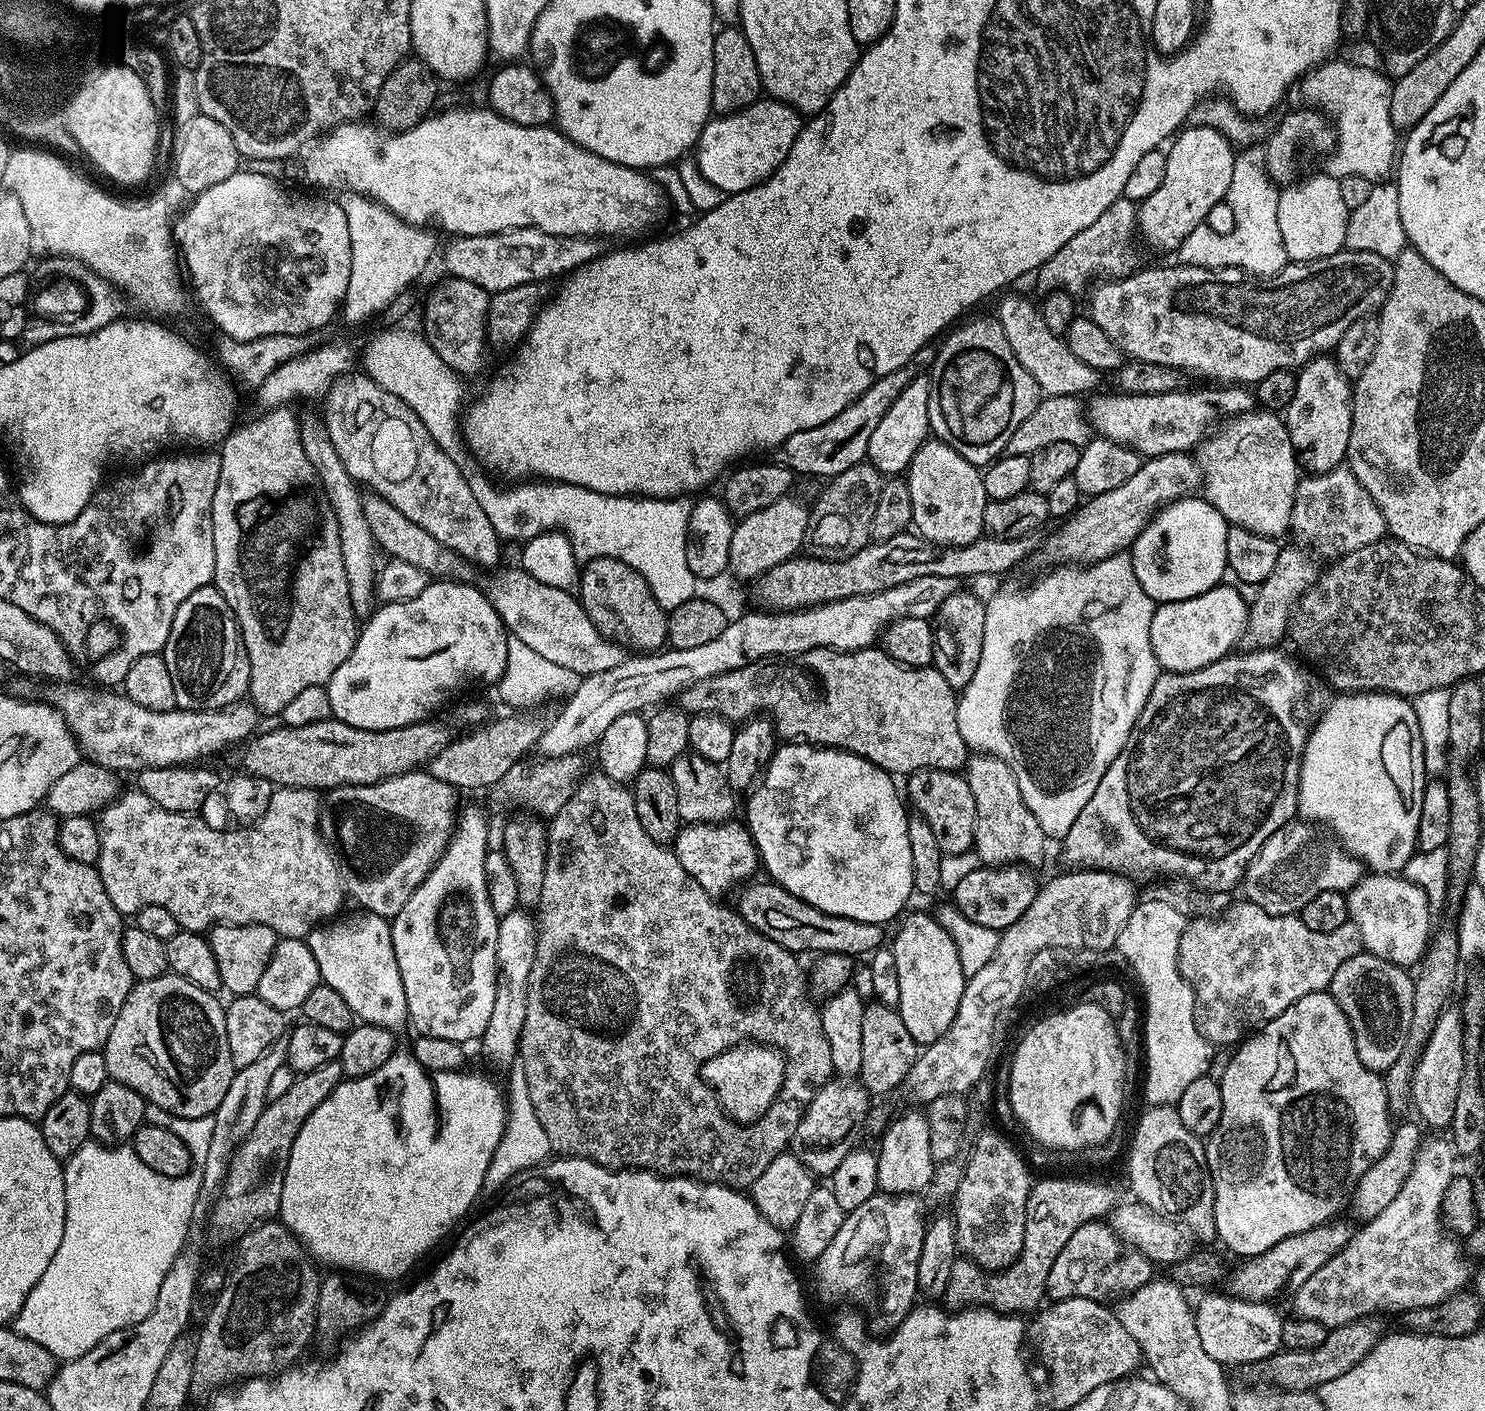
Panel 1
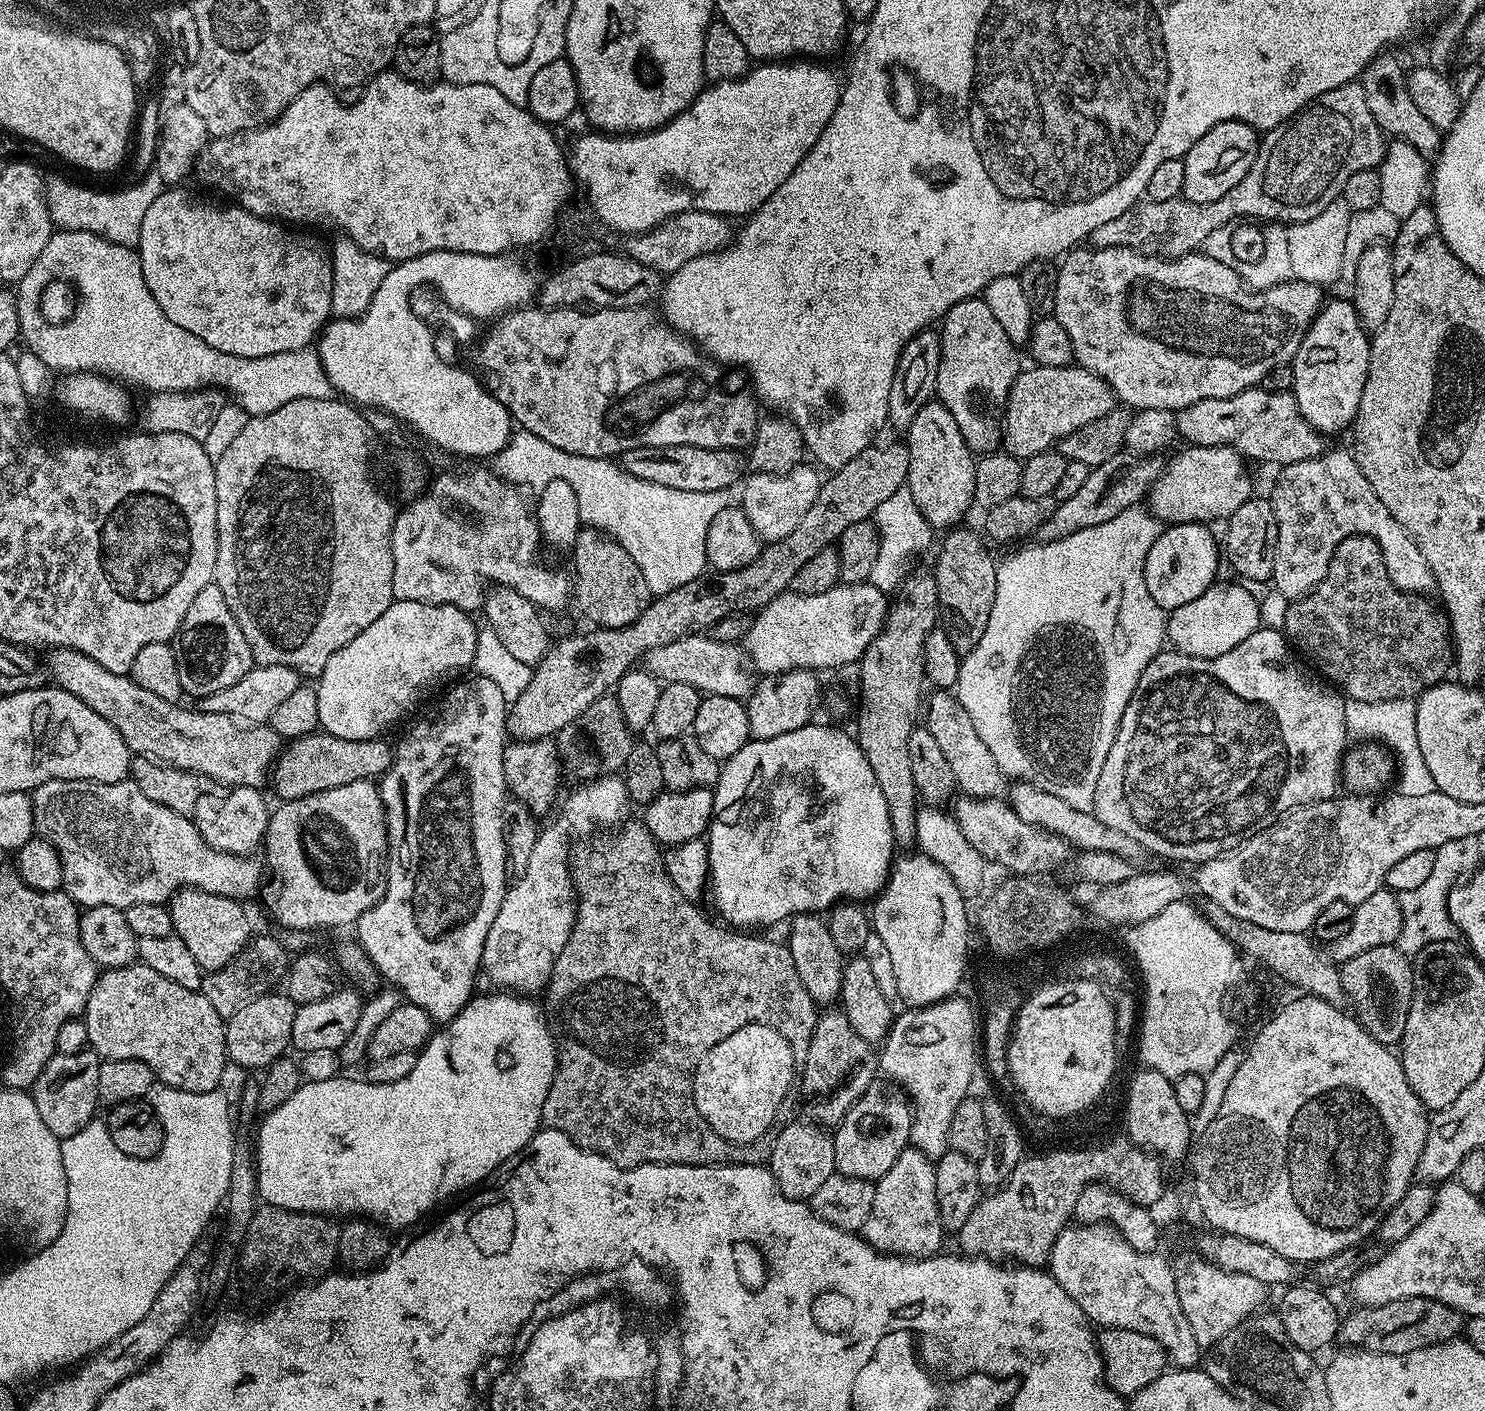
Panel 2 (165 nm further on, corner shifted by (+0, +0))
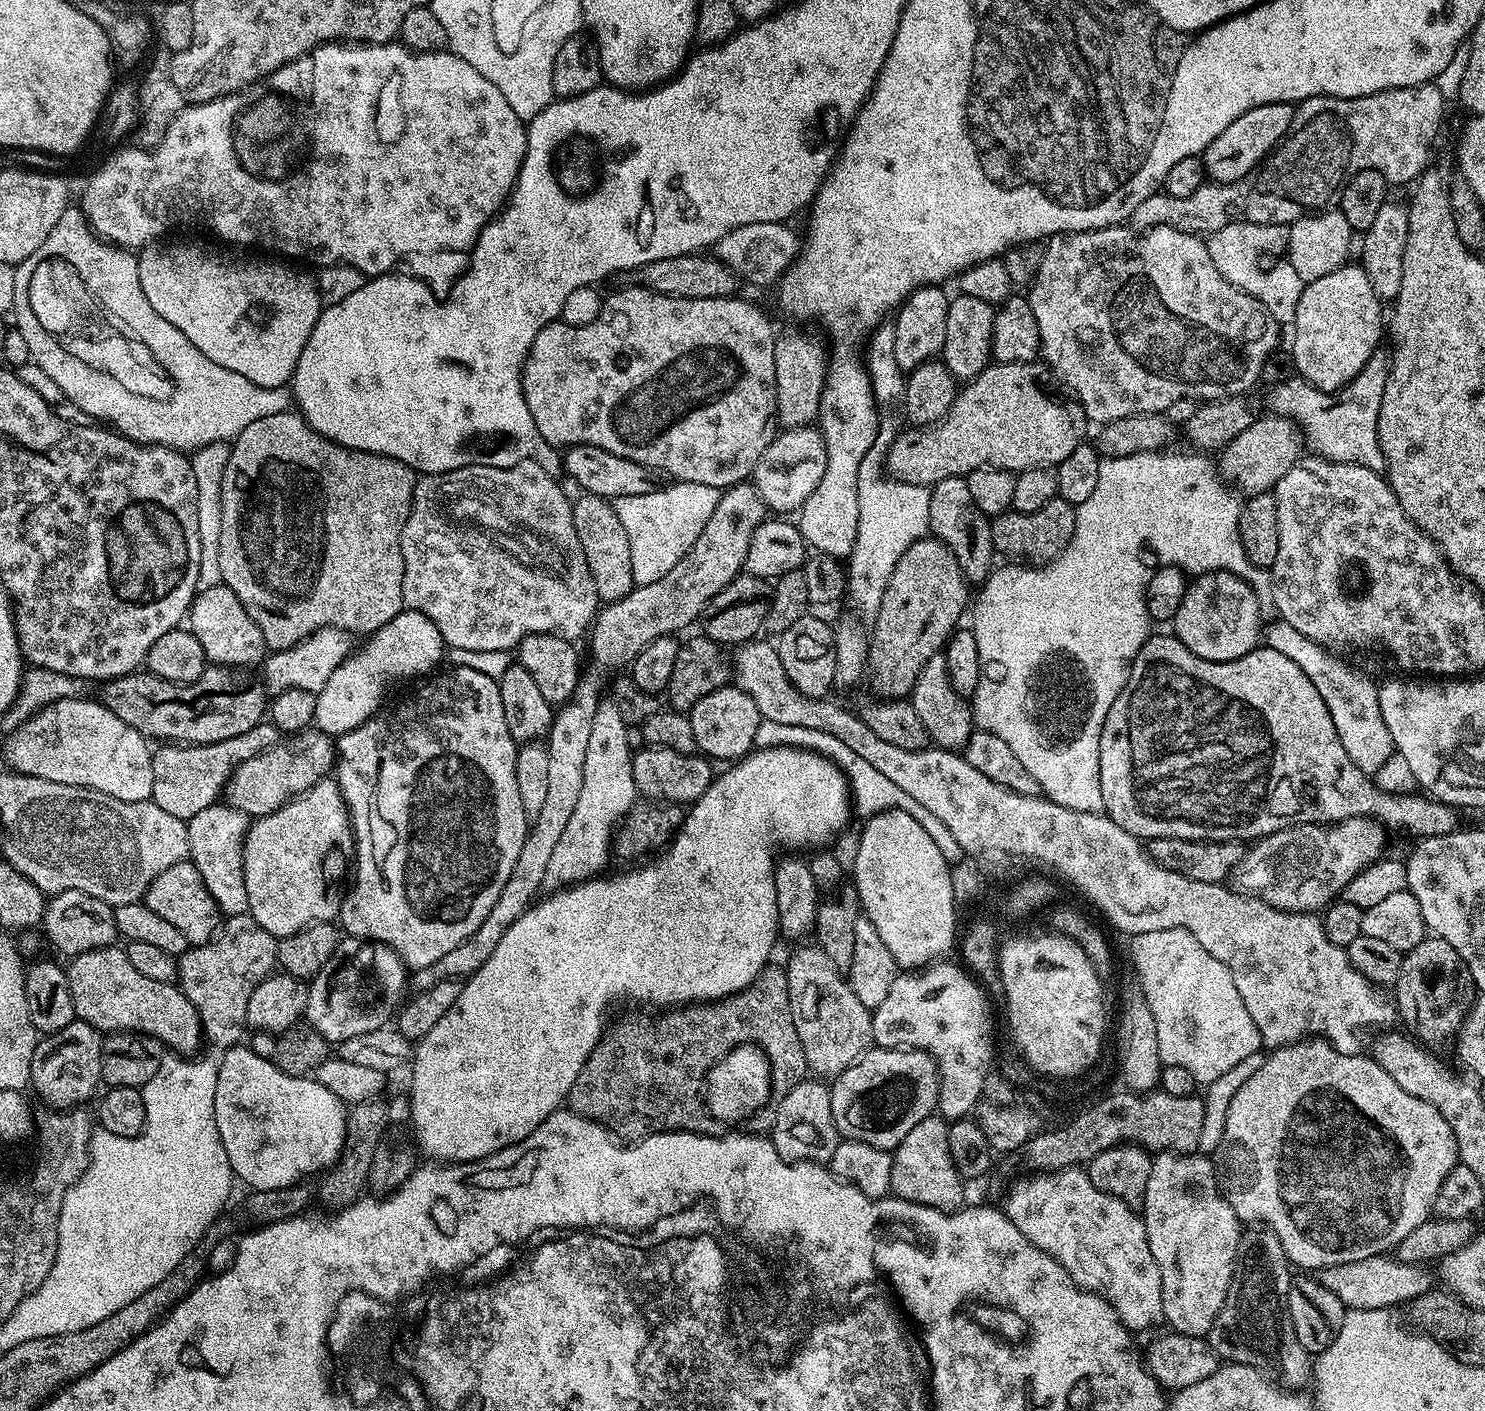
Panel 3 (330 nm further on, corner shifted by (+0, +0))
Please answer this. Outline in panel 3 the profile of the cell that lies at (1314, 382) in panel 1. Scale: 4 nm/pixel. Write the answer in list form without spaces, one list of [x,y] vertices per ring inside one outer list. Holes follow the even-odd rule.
[[[1349,262],[1344,264],[1338,270],[1334,270],[1330,274],[1326,274],[1326,278],[1318,278],[1314,282],[1305,284],[1302,290],[1302,296],[1298,301],[1296,310],[1296,319],[1294,321],[1294,328],[1296,333],[1292,336],[1292,345],[1290,345],[1290,351],[1292,353],[1293,362],[1295,364],[1295,371],[1304,379],[1309,380],[1315,388],[1321,388],[1324,392],[1334,394],[1339,388],[1344,388],[1349,384],[1353,378],[1360,373],[1362,366],[1366,366],[1366,362],[1371,356],[1378,351],[1381,347],[1380,339],[1385,339],[1386,336],[1386,312],[1383,312],[1382,302],[1374,294],[1374,286],[1370,286],[1370,278],[1366,278],[1366,270],[1356,262]]]

